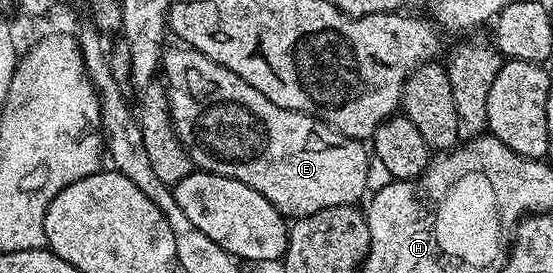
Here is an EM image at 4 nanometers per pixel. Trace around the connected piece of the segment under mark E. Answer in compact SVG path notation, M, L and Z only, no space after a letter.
M193 48L167 49L160 61L160 78L166 87L170 119L180 144L188 152L197 169L240 180L248 188L256 188L287 219L312 216L324 208L352 206L368 190L371 155L361 141L336 132L311 114L280 108L268 100L252 84L240 80L236 72L216 64L206 54Z

